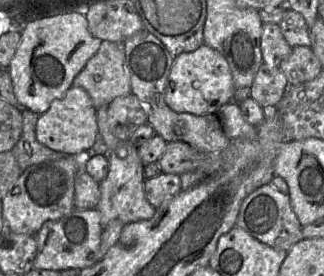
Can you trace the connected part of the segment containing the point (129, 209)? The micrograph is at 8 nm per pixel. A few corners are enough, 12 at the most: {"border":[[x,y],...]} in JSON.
{"border":[[119,142],[107,153],[96,210],[112,220],[149,220],[138,148]]}

